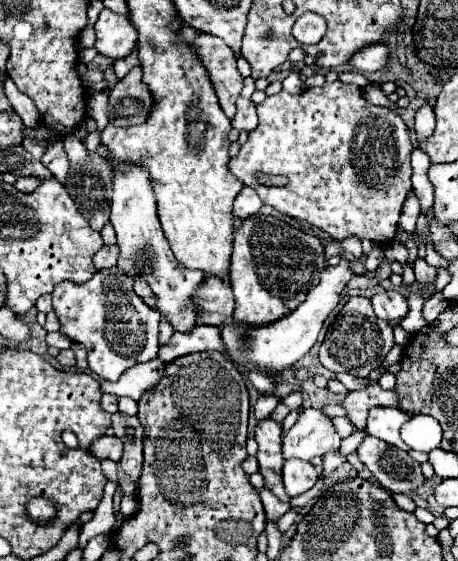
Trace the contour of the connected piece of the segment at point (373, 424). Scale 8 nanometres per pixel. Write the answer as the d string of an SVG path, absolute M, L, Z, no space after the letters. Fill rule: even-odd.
M375 406L369 410L365 432L369 432L375 438L381 438L387 444L393 444L401 450L409 450L409 446L405 446L405 442L399 436L399 428L407 420L409 420L409 416L403 414L403 410L399 410L399 408Z

